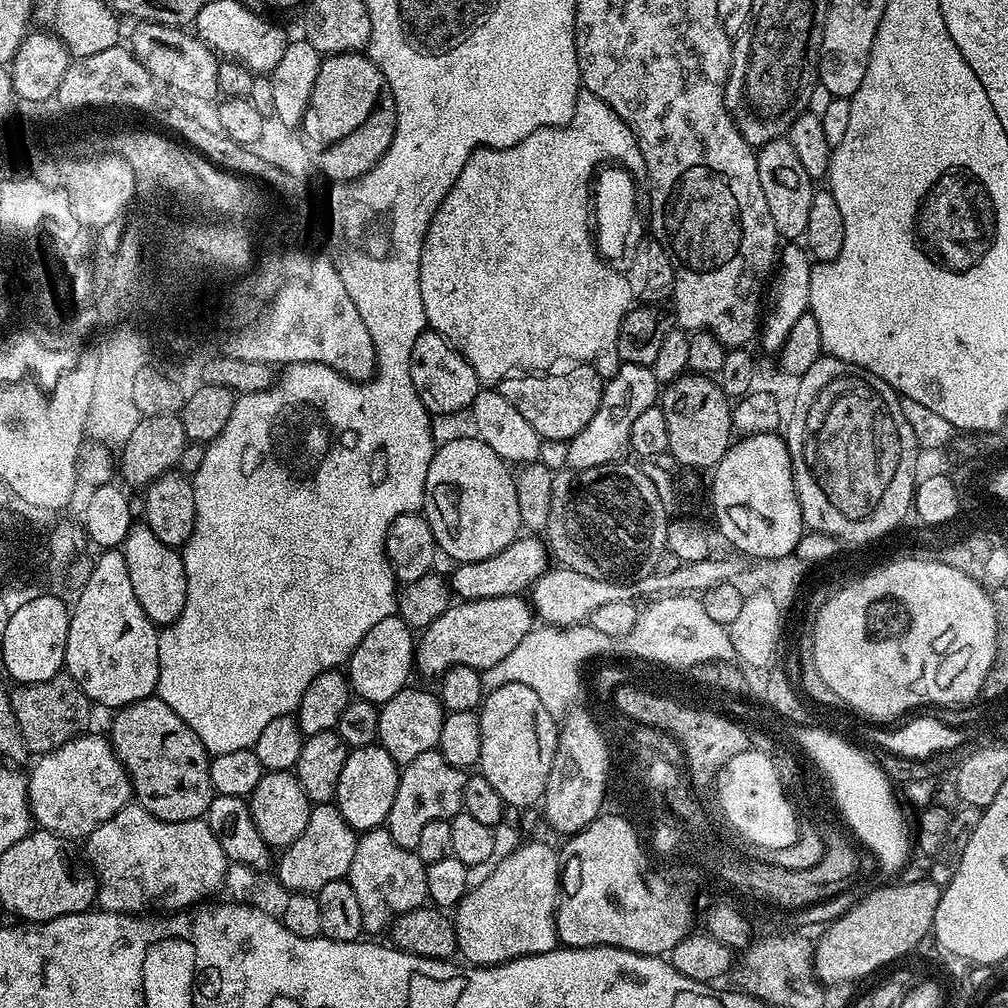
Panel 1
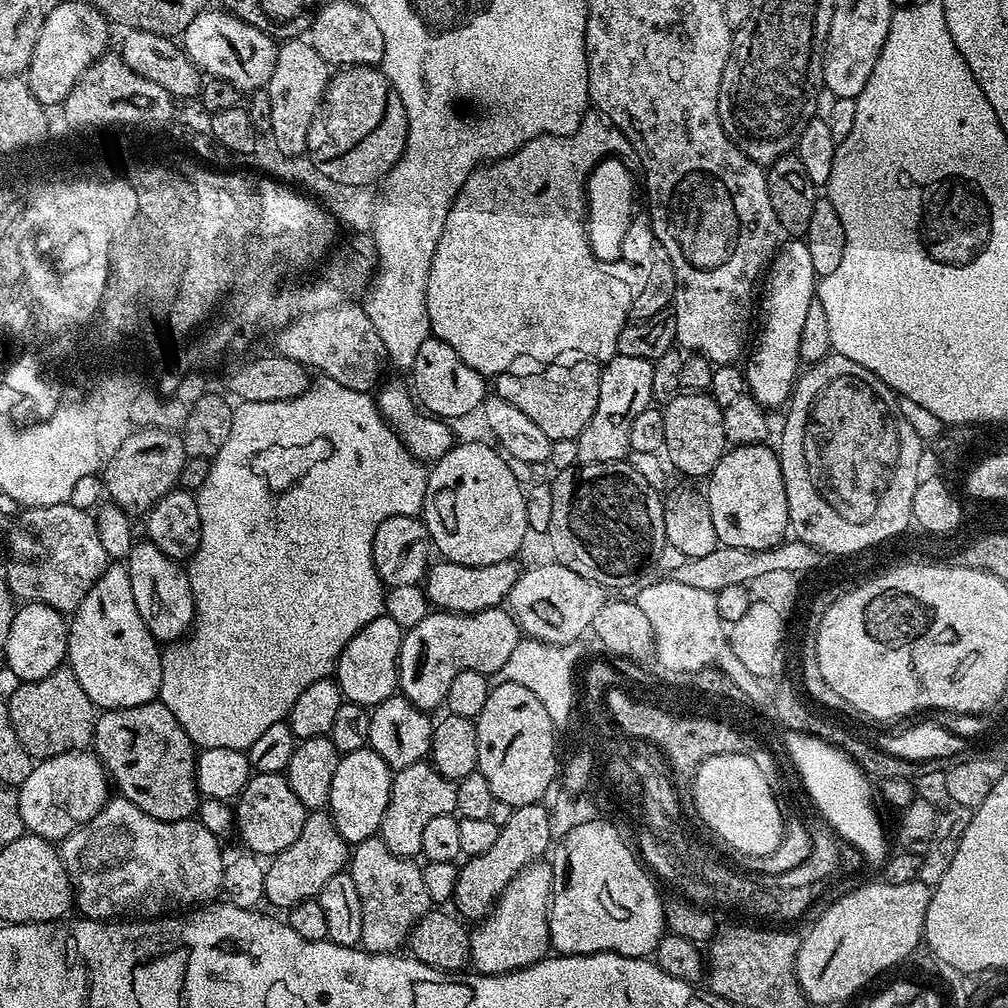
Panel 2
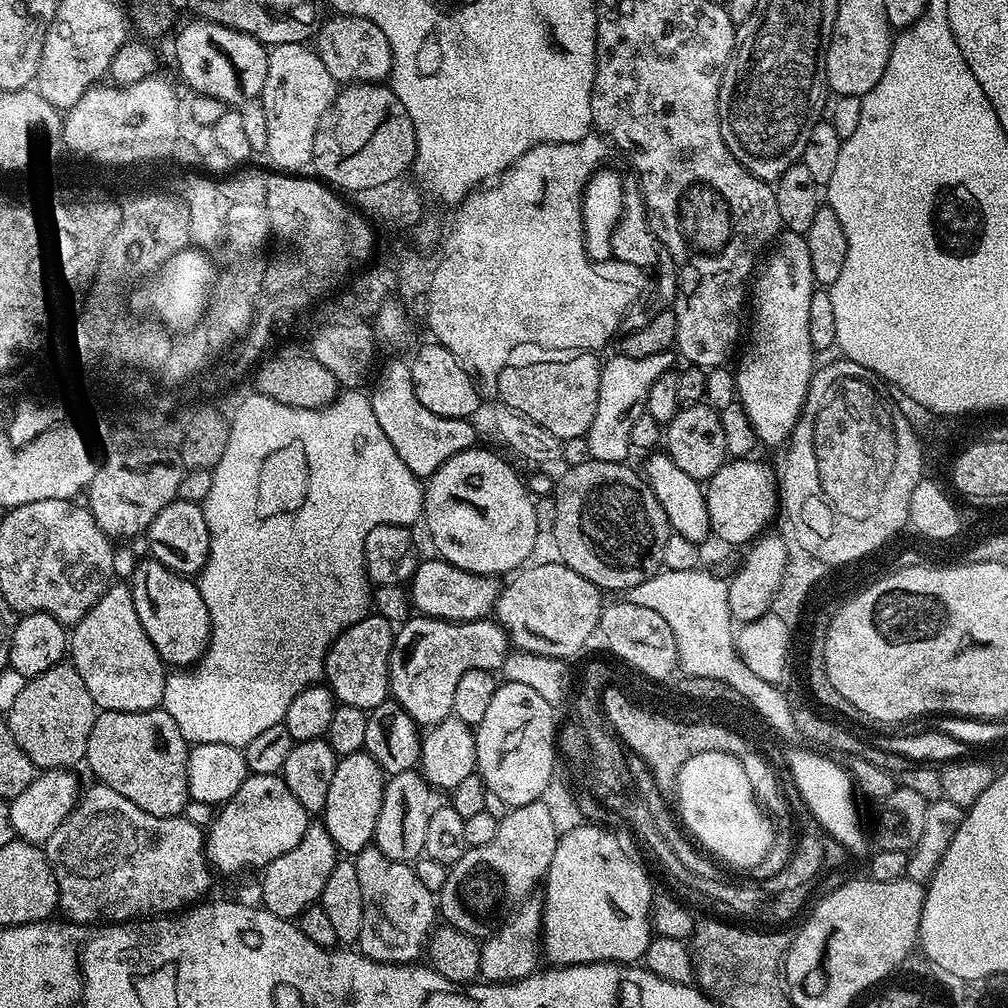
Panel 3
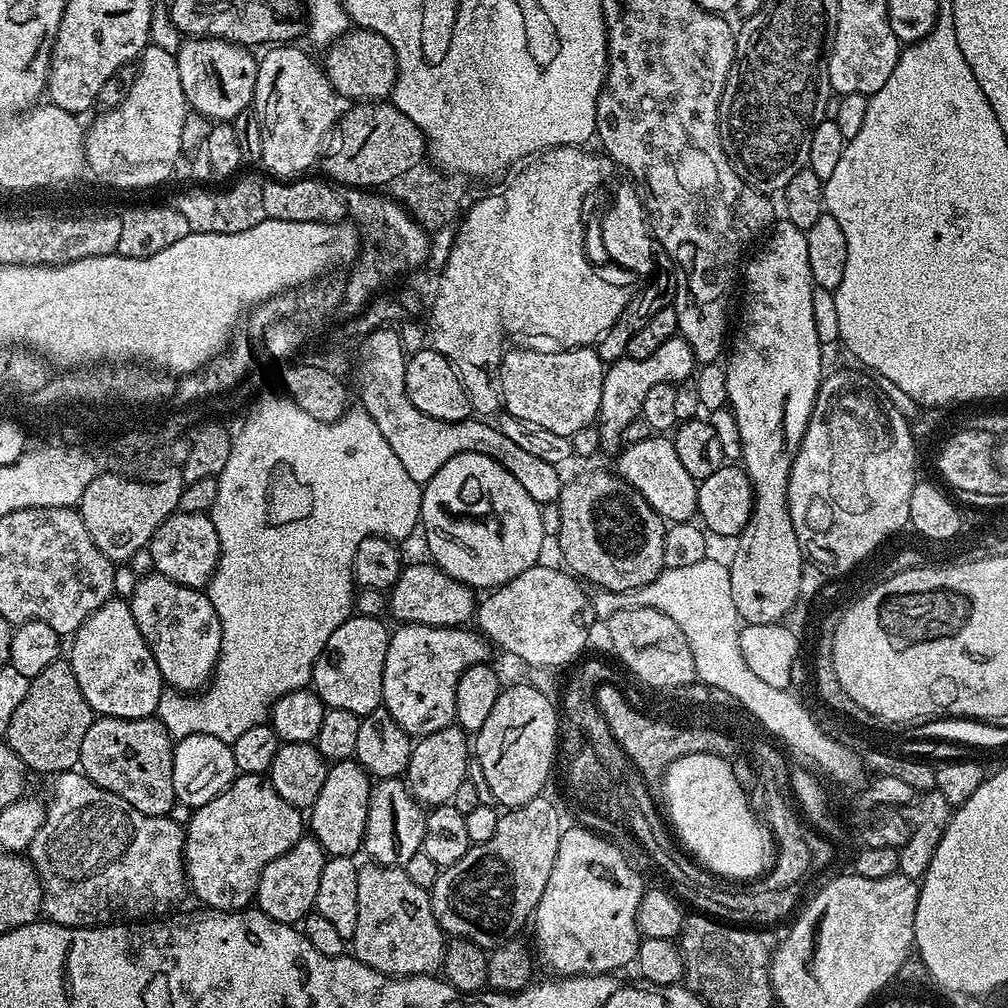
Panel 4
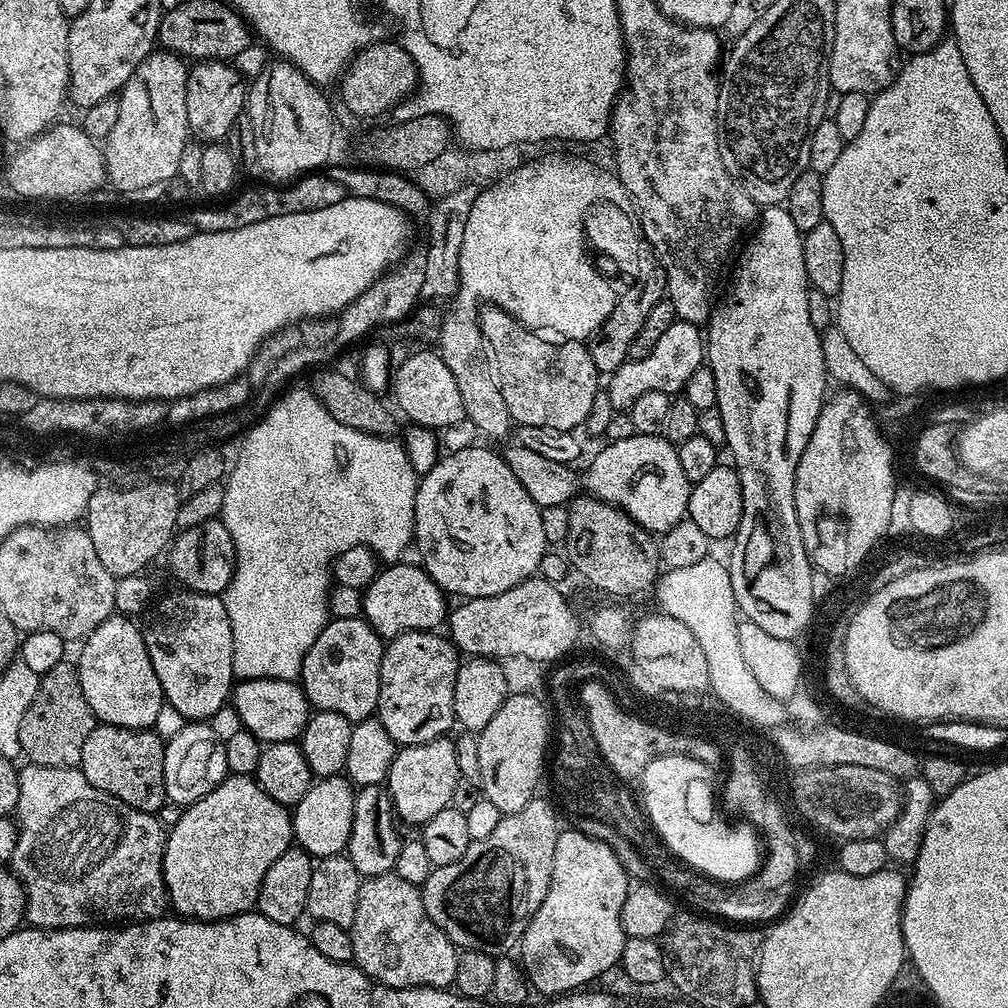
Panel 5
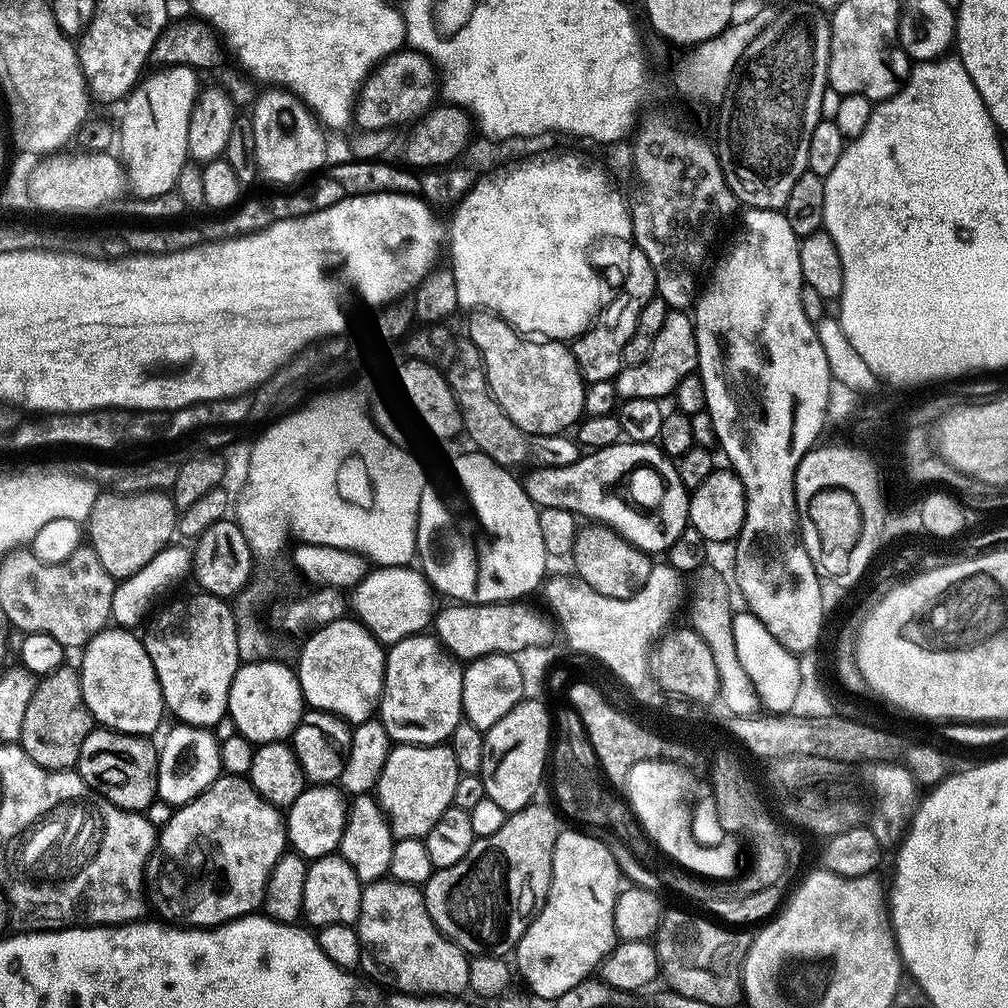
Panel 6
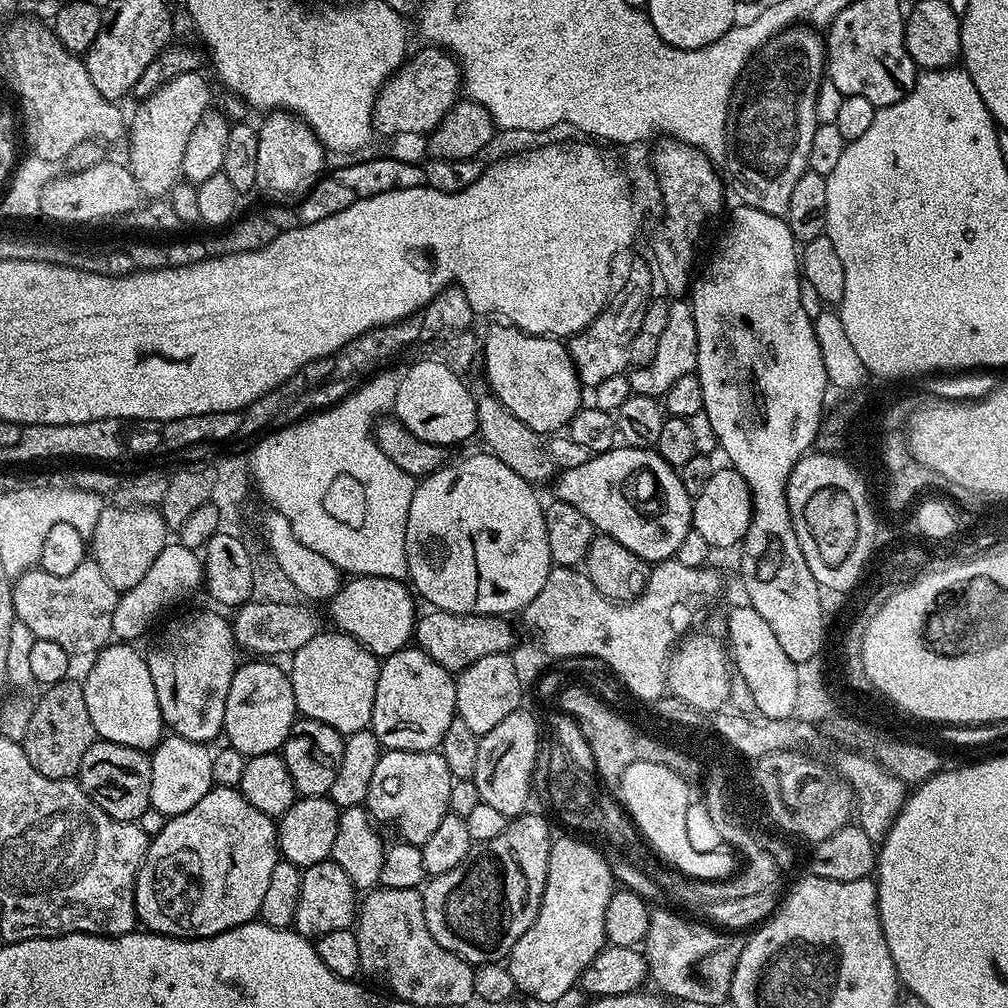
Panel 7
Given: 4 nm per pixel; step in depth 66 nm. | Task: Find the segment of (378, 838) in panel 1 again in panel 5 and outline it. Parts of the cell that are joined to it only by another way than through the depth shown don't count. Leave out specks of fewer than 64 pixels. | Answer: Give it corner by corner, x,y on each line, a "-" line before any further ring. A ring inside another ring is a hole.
387,872
381,876
369,876
361,879
360,889
358,890
358,910
354,913
354,922
350,931
354,942
352,960
360,971
366,973
377,984
385,984
387,988
443,988
445,990
451,989
455,985
460,952
456,945
452,943
451,938
430,918
430,914
424,905
423,891
417,885
406,882
406,878
398,878
392,872

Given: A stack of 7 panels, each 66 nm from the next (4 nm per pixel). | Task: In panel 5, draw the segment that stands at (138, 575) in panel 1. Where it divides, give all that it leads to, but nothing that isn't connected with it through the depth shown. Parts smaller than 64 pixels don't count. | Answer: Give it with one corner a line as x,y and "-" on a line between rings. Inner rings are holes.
179,591
168,592
161,600
153,599
143,613
144,645
166,703
174,706
185,721
204,722
229,703
234,687
230,618
219,595

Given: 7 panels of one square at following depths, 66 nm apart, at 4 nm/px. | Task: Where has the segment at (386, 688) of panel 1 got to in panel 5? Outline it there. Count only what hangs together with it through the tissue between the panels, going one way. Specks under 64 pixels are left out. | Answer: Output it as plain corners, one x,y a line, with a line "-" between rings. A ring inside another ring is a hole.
360,616
329,619
322,634
314,638
314,646
310,646
300,671
299,683
308,696
309,705
321,712
337,712
353,722
369,719
376,712
385,647
381,636

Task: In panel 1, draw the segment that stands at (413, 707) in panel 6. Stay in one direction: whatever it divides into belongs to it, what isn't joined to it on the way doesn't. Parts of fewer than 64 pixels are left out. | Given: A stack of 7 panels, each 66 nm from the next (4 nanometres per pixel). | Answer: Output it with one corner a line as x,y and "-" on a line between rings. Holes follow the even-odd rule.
523,595
481,600
460,600
422,629
416,640
414,668
424,676
439,678
452,665
483,670
498,666
534,627
532,605

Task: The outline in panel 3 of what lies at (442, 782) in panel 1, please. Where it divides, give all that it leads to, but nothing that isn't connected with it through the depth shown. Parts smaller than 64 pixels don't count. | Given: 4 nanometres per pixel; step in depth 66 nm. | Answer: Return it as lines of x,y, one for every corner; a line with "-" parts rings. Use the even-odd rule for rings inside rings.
419,771
403,772
388,776
384,793
382,794
382,810
378,810
378,822
374,846
386,854
386,858
394,858
405,862
412,862
424,851
426,842
426,825
431,816
445,807
446,800
442,797
441,789
426,779

